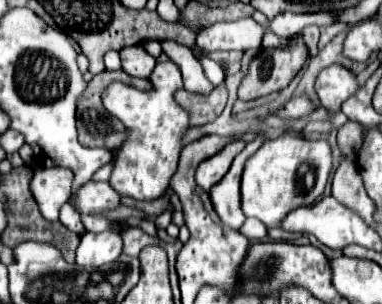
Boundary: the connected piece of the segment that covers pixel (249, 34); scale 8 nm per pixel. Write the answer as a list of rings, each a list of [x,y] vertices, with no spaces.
[[[239,19],[233,23],[215,23],[203,29],[197,37],[197,53],[213,53],[213,51],[249,51],[259,49],[265,35],[265,27],[255,19]]]

